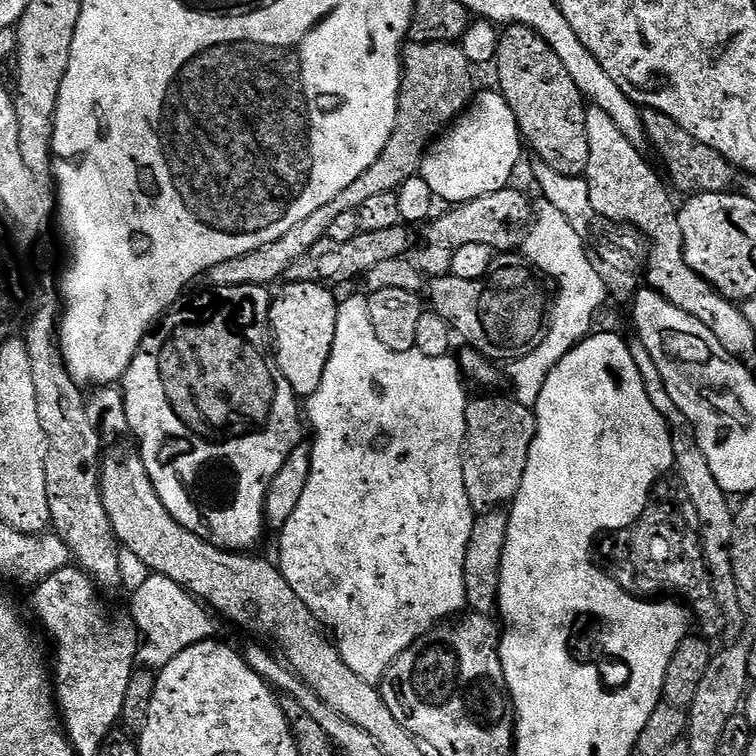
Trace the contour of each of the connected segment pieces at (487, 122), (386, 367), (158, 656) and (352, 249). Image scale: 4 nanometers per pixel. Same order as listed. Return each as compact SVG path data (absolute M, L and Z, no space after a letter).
M498 90L477 91L472 103L428 149L419 174L396 189L401 221L408 226L427 221L433 215L432 192L438 199L449 200L447 203L455 206L509 187L520 164L520 148L520 127L504 95Z
M348 296L339 301L338 318L336 319L336 329L334 330L334 346L330 350L330 358L326 362L326 374L322 374L322 382L318 386L318 390L314 395L307 397L306 400L306 420L312 423L312 428L316 431L316 441L311 441L312 450L312 469L310 470L310 482L306 482L306 490L302 493L302 498L298 501L298 507L294 510L294 514L290 517L290 522L286 522L284 528L279 529L280 536L280 560L278 559L278 567L280 573L286 578L286 582L290 582L290 586L294 590L294 594L298 594L298 598L302 598L302 602L306 602L306 606L320 621L321 625L330 633L331 639L334 641L336 649L340 652L342 662L346 662L346 666L350 666L350 670L354 670L354 674L358 674L358 678L362 678L367 684L376 684L383 680L384 675L388 673L388 667L408 649L415 640L422 638L431 628L435 628L437 624L447 621L449 618L455 617L457 614L463 613L466 608L466 582L464 581L464 563L466 562L466 546L470 546L470 534L472 527L477 518L477 513L472 511L470 506L470 498L466 494L466 482L462 478L462 458L464 457L464 435L466 434L466 416L470 394L464 389L466 384L465 377L462 375L459 363L451 355L444 357L430 358L415 350L411 352L395 352L390 350L390 346L382 346L382 342L378 342L378 334L374 334L374 326L370 322L370 310L368 309L368 296Z
M155 574L145 577L132 596L130 619L140 631L139 663L145 669L159 670L174 662L182 650L190 650L190 646L198 642L213 639L217 635L217 621L213 613L185 588L178 586L178 582Z
M401 226L390 230L360 231L354 238L350 238L350 242L334 242L327 238L319 240L310 246L310 250L306 250L306 254L302 254L302 258L298 258L298 262L294 262L294 266L290 266L290 270L286 270L284 280L290 284L314 282L325 286L337 286L347 280L359 281L381 262L409 255L407 231L407 227Z

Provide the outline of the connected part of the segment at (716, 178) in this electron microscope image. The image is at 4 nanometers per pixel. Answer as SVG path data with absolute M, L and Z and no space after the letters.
M651 110L645 111L643 118L647 143L649 145L652 143L653 150L660 155L660 160L664 163L663 175L670 184L672 179L671 187L677 193L680 191L684 192L683 194L697 196L711 192L727 192L737 183L738 170L734 165L726 158L722 158L718 150L710 150L710 146L702 146L702 142L698 142L694 134L686 134L686 130L682 130L682 126L674 122L674 118L666 118L666 114Z

